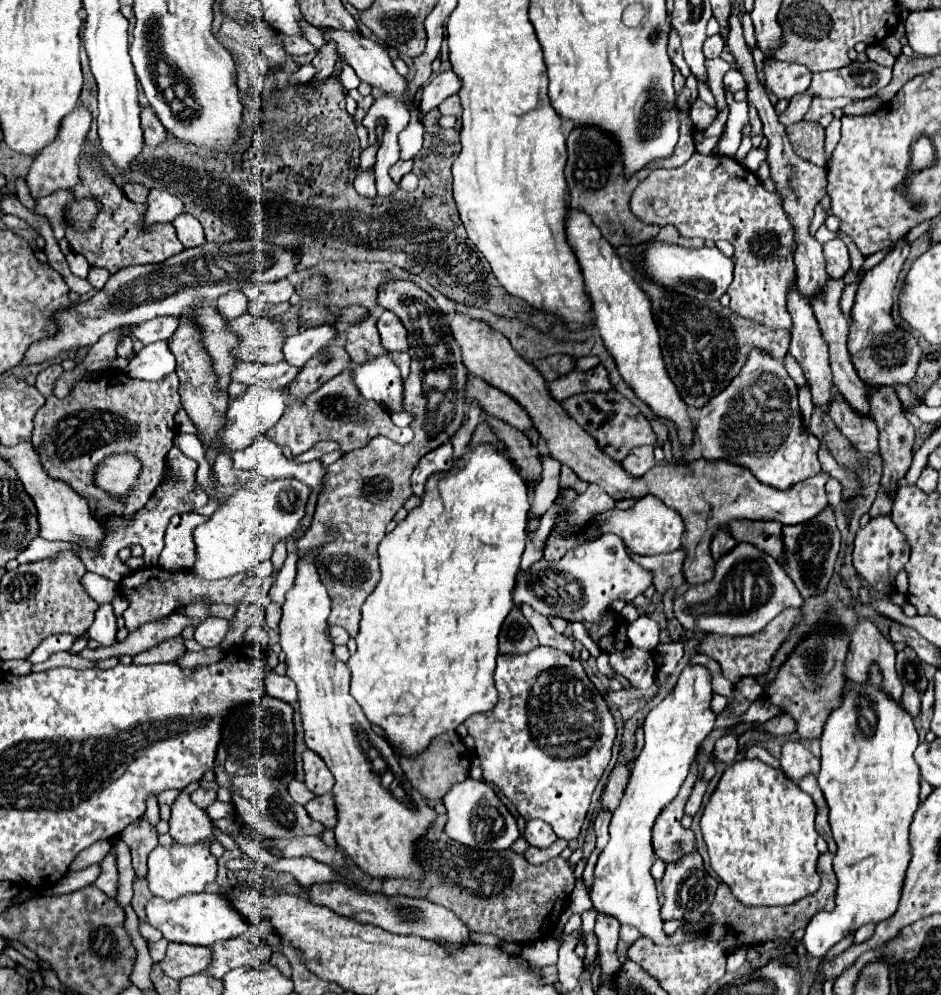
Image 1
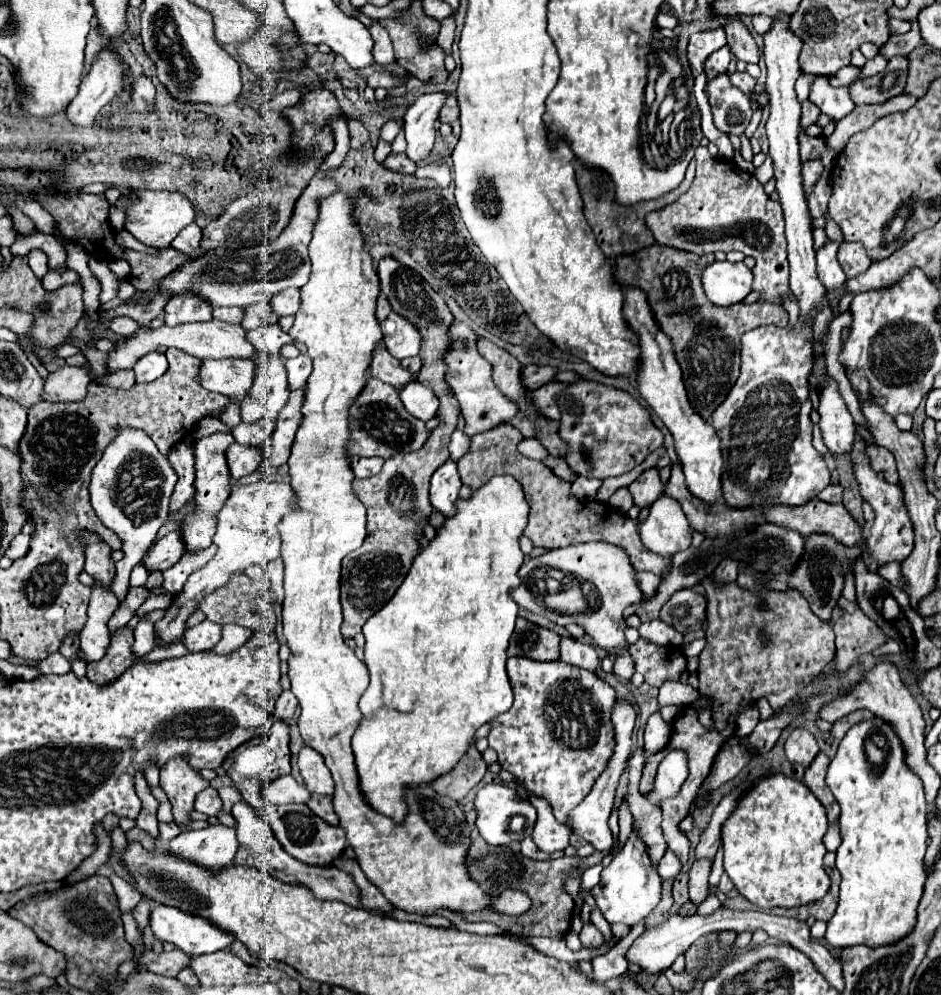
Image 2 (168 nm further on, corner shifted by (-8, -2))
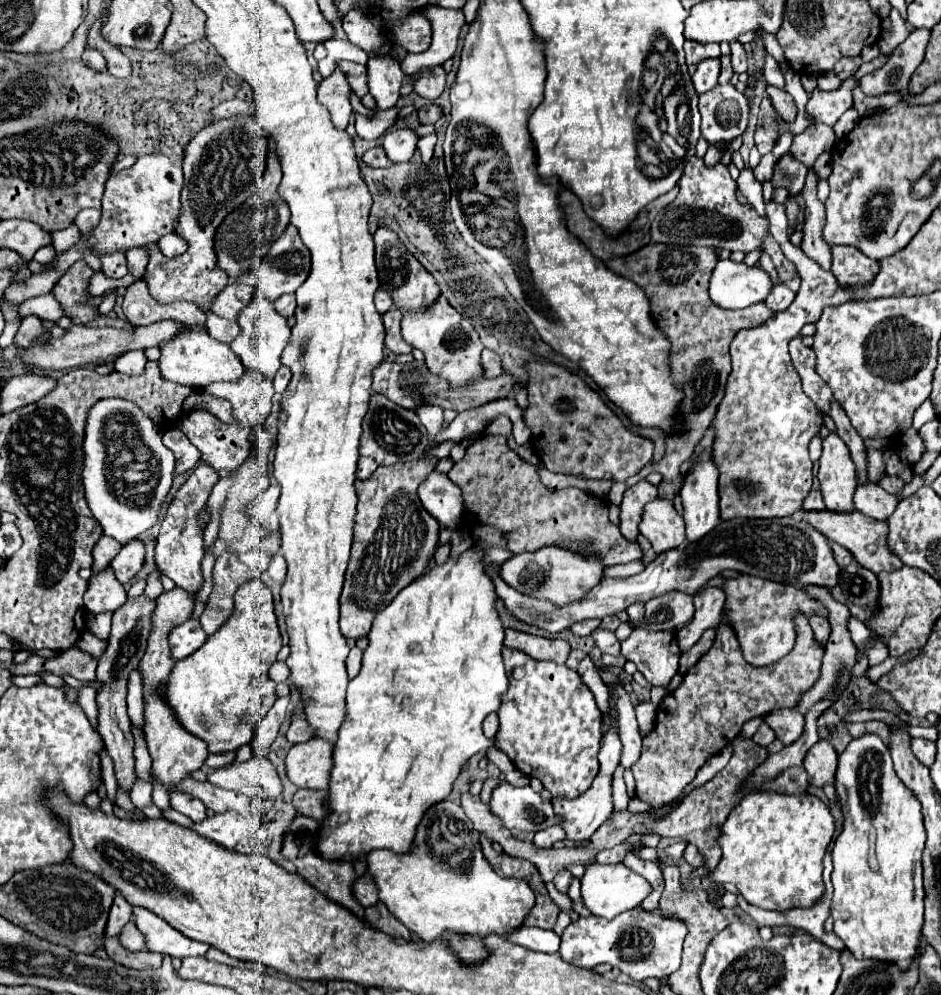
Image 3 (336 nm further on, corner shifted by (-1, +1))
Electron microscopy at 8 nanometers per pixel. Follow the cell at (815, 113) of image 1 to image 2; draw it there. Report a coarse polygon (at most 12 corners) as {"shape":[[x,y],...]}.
{"shape":[[811,100],[801,102],[801,128],[811,126],[821,110]]}

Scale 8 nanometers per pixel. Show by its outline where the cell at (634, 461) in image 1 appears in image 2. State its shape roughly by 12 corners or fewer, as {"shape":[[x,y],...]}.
{"shape":[[659,470],[643,472],[629,486],[635,506],[651,504],[663,494]]}

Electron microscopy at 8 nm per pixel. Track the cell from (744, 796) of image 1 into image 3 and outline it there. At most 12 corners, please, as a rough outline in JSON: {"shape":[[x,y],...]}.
{"shape":[[748,793],[710,883],[812,907],[834,819],[814,795]]}

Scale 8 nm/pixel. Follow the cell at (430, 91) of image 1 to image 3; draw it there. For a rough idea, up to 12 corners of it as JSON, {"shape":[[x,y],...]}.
{"shape":[[400,127],[384,139],[382,147],[394,163],[414,157],[418,135]]}

